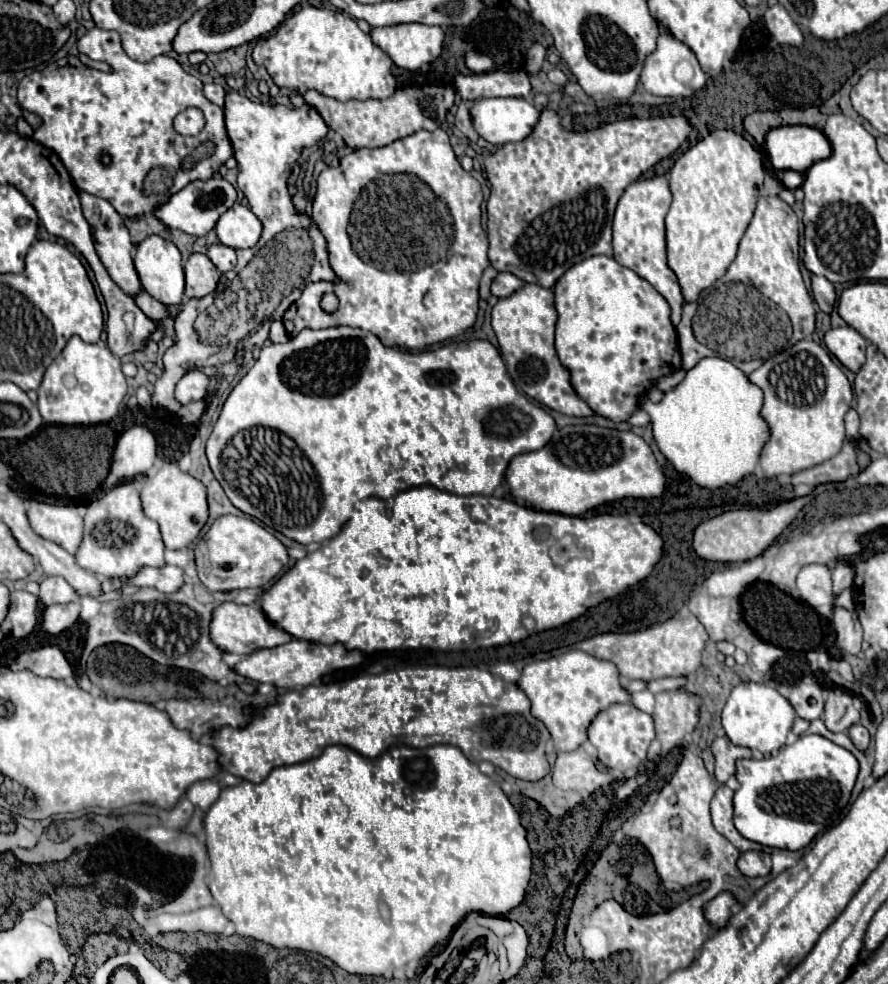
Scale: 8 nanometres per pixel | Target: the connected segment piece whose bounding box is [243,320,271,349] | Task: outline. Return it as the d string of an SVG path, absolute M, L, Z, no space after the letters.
M267 320L262 323L259 329L251 334L251 337L247 337L244 339L243 349L251 348L253 346L263 346L264 342L269 337L269 329L271 325L271 320Z

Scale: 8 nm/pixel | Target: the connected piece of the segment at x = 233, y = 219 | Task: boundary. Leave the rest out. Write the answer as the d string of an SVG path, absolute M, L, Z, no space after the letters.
M235 203L231 209L227 209L217 225L215 225L217 239L233 249L245 249L255 247L255 243L261 237L261 221L249 211L249 207Z

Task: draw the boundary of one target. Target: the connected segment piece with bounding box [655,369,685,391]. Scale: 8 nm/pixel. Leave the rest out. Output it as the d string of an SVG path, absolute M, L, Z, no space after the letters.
M679 369L677 373L673 373L673 375L669 375L669 377L663 377L663 379L659 379L655 387L657 387L657 389L661 389L661 391L671 391L671 389L675 389L683 379L685 379L685 369Z

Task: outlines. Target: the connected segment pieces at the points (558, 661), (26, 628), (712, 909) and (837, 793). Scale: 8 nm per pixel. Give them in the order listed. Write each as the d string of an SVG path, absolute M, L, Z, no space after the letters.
M577 649L567 651L559 657L525 665L515 685L529 697L531 715L545 723L559 753L575 751L581 743L587 741L587 727L599 711L607 709L613 703L631 701L629 693L619 683L617 667L613 667L613 663L593 659L585 651Z
M13 591L11 607L1 629L17 639L29 635L37 625L37 601L39 599L27 591Z
M721 891L717 897L703 905L703 915L713 929L723 929L727 927L735 905L737 905L735 895L731 891Z
M801 735L793 745L781 747L775 755L763 759L739 759L735 767L737 783L741 783L733 795L737 831L749 841L789 851L807 847L815 835L839 823L859 771L857 759L847 749L821 735Z

